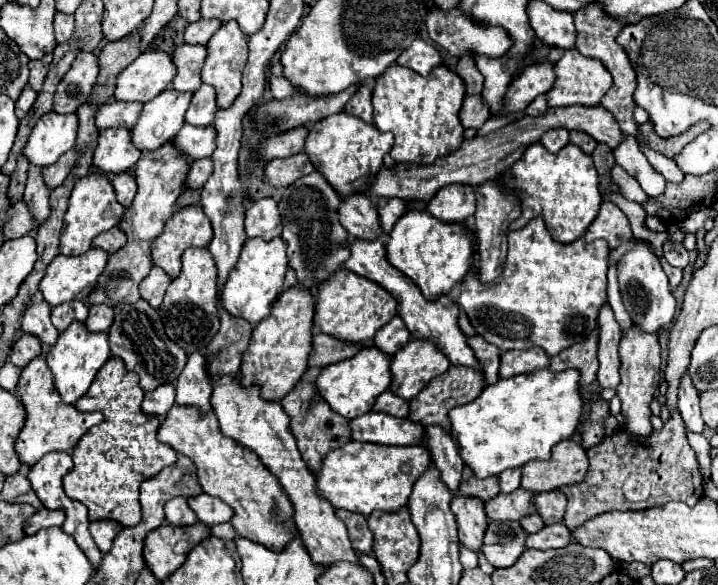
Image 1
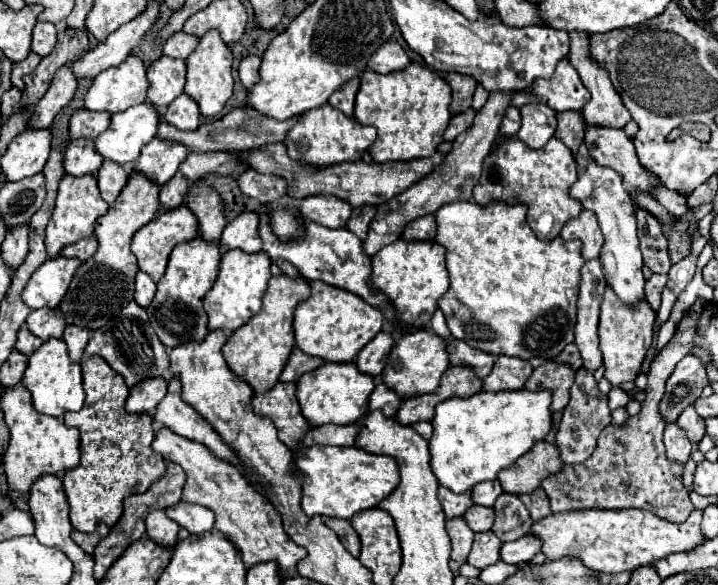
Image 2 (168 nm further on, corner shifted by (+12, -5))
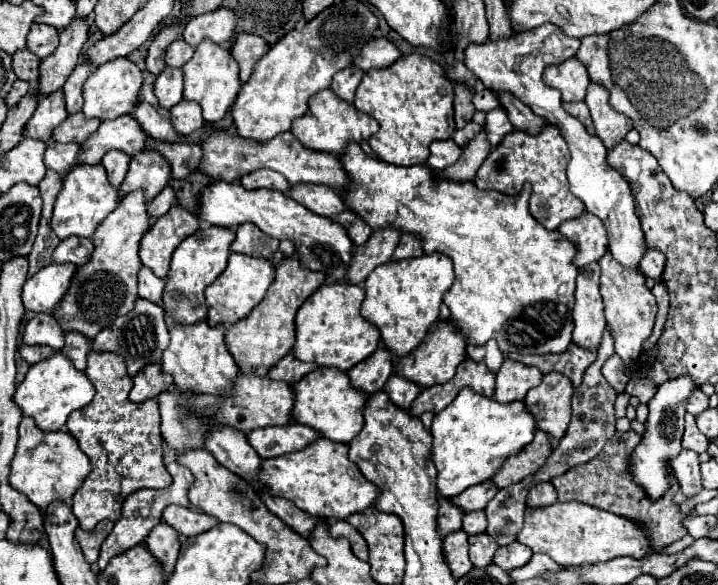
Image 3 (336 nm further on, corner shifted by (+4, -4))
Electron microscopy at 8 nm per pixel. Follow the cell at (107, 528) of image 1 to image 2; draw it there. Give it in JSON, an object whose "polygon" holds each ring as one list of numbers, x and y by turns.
{"polygon":[[74,530,72,532,72,540,86,552,86,554,92,554,94,552,94,548,96,548,96,544,100,542,100,532,96,530,96,532,92,532,92,534,84,534,84,532,78,532,78,530]]}

